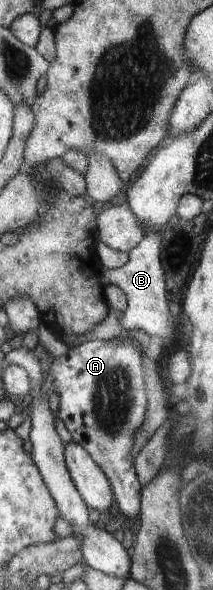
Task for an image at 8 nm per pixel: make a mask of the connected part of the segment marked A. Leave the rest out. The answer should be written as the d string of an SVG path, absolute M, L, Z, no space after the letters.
M128 332L113 339L88 340L69 347L62 355L52 357L47 372L53 378L50 384L52 392L58 396L58 408L55 415L64 423L72 441L88 453L88 457L106 477L120 515L134 523L137 523L139 515L139 489L141 487L136 479L133 460L129 452L132 449L134 433L142 425L146 413L142 366L144 347L142 345L145 346L144 340L139 334Z

